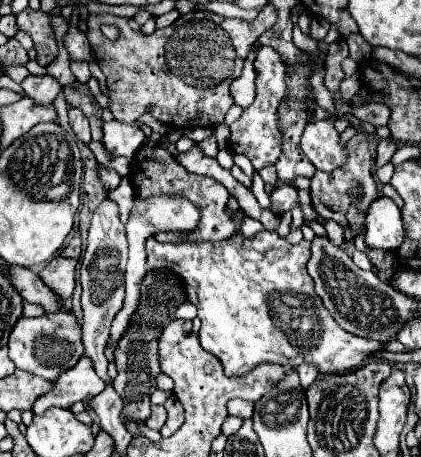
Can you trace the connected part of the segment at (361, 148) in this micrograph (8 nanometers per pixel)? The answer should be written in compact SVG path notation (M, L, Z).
M358 132L348 144L348 160L336 168L336 172L320 172L316 170L310 186L310 196L314 210L318 216L324 220L334 220L340 226L344 226L344 238L352 240L356 234L364 230L364 216L374 198L380 196L376 182L372 178L372 158L370 158L370 146L368 146L368 136L364 132Z

